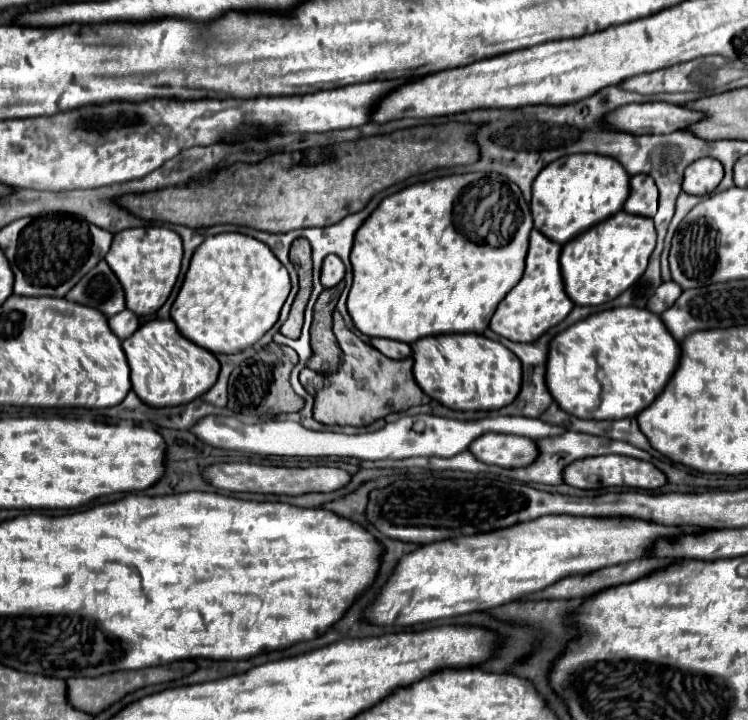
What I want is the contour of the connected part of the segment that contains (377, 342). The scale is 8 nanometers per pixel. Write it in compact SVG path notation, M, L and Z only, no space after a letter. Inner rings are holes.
M372 338L370 342L376 350L380 350L384 356L394 358L394 360L402 360L412 356L412 348L406 342L398 342L398 340L388 340L388 338Z

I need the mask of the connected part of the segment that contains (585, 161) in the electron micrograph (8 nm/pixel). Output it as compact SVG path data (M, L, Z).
M578 154L562 156L550 162L534 180L532 188L532 216L534 226L558 244L566 244L574 236L592 228L622 210L630 192L630 176L610 156Z

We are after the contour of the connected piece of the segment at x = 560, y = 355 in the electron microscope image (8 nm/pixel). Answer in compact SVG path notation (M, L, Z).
M634 306L612 308L572 324L550 342L546 384L554 396L554 402L572 416L584 420L620 420L622 416L636 416L652 404L674 374L678 358L680 346L670 336L658 314Z

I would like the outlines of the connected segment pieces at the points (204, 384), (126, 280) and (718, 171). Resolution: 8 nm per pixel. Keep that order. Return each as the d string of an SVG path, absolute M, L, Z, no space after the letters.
M156 318L146 322L128 340L122 342L122 348L130 366L132 390L148 406L164 408L188 404L190 400L202 396L218 380L220 362L216 356L186 340L172 320Z
M164 226L126 228L114 236L104 258L126 292L126 308L138 316L154 316L168 300L182 264L182 238Z
M700 158L684 170L682 190L688 194L706 196L716 190L724 176L724 168L716 158Z

